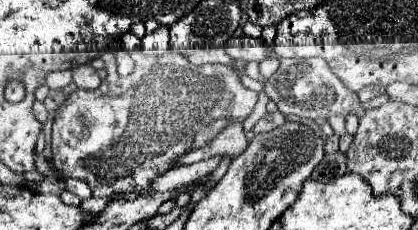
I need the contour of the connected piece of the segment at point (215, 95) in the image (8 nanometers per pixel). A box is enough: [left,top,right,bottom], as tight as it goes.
[51,32,257,199]

